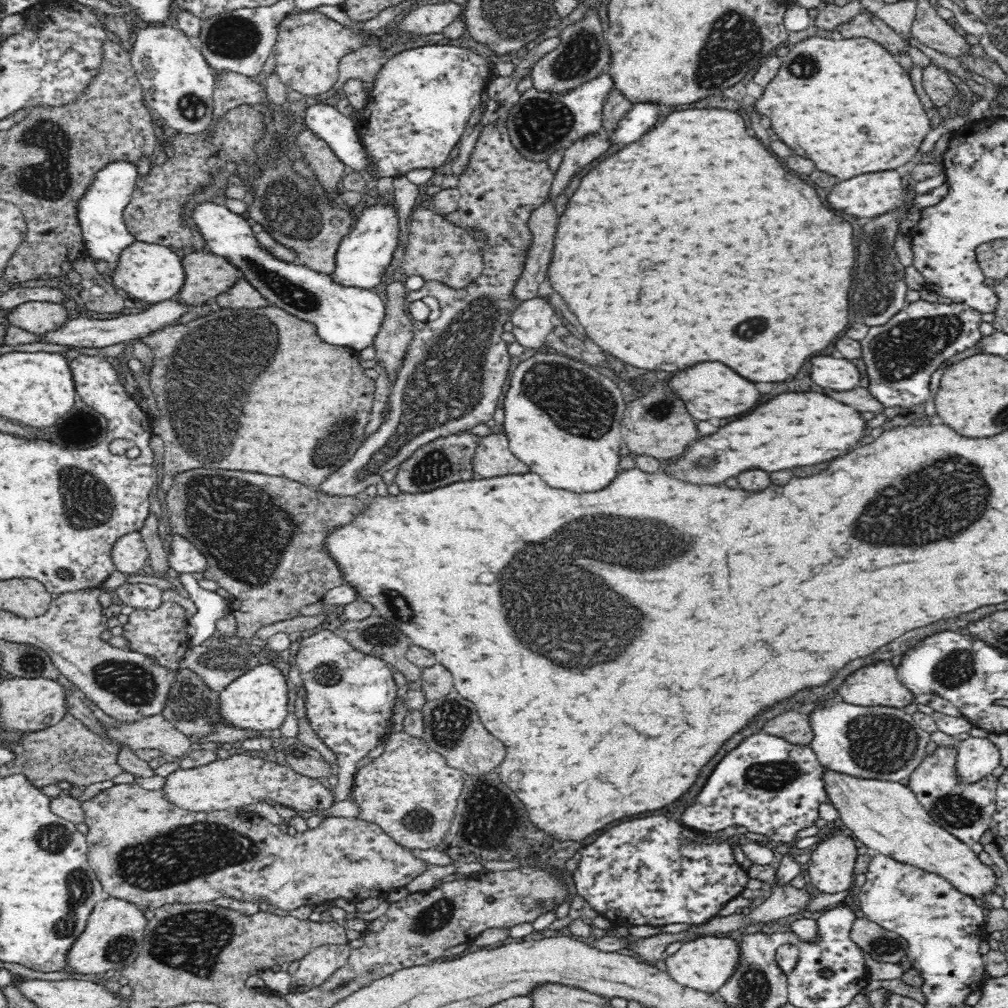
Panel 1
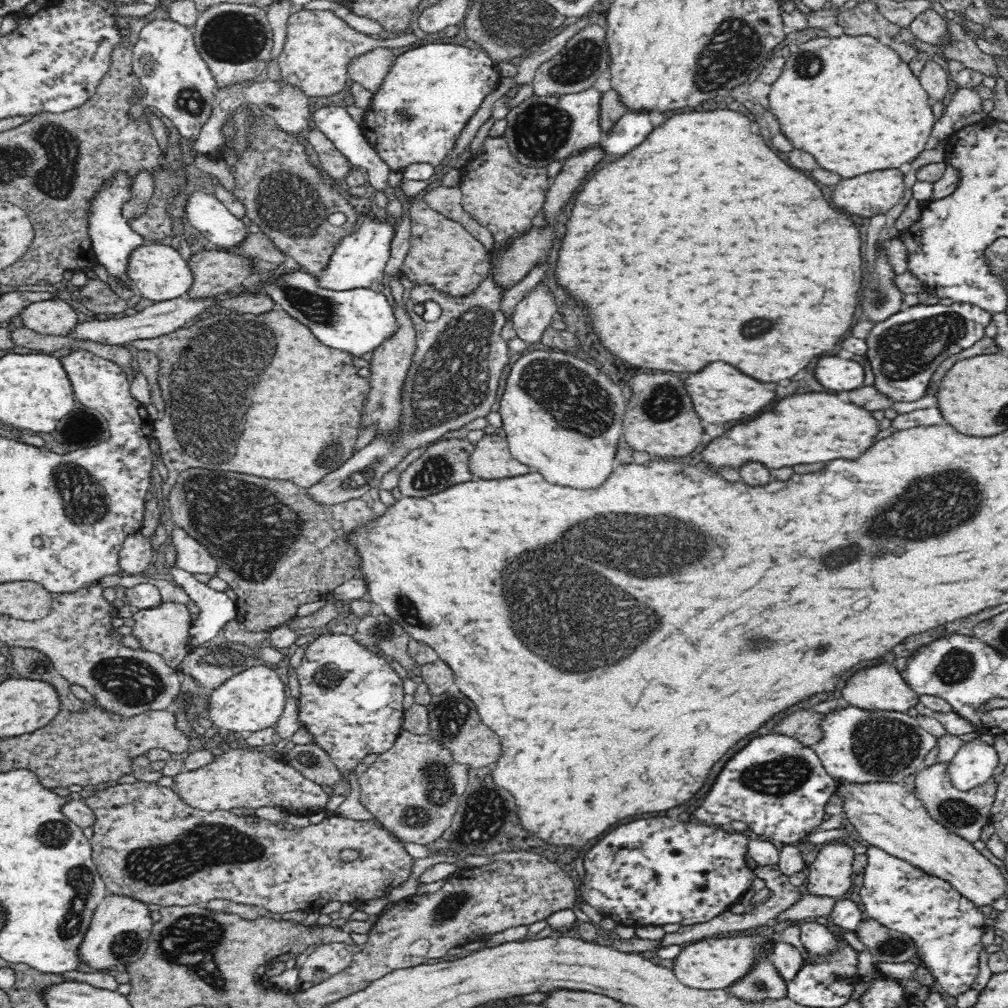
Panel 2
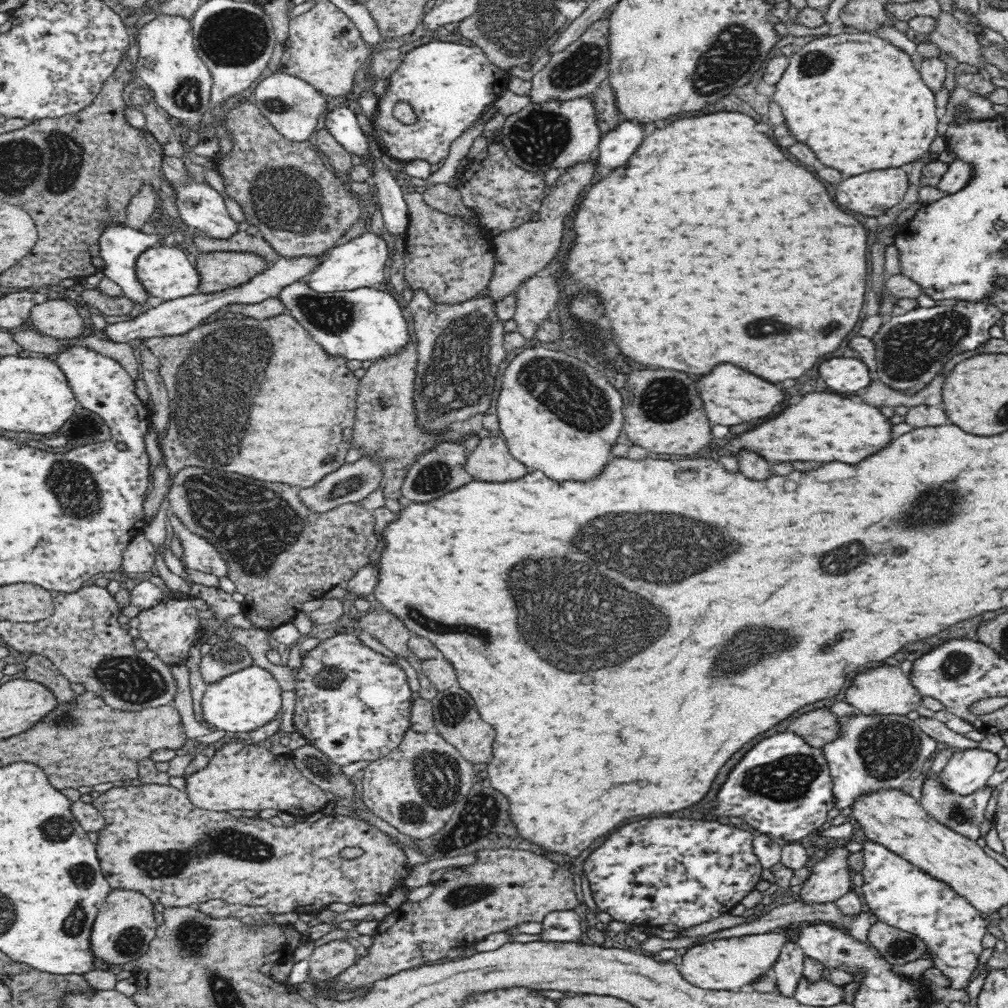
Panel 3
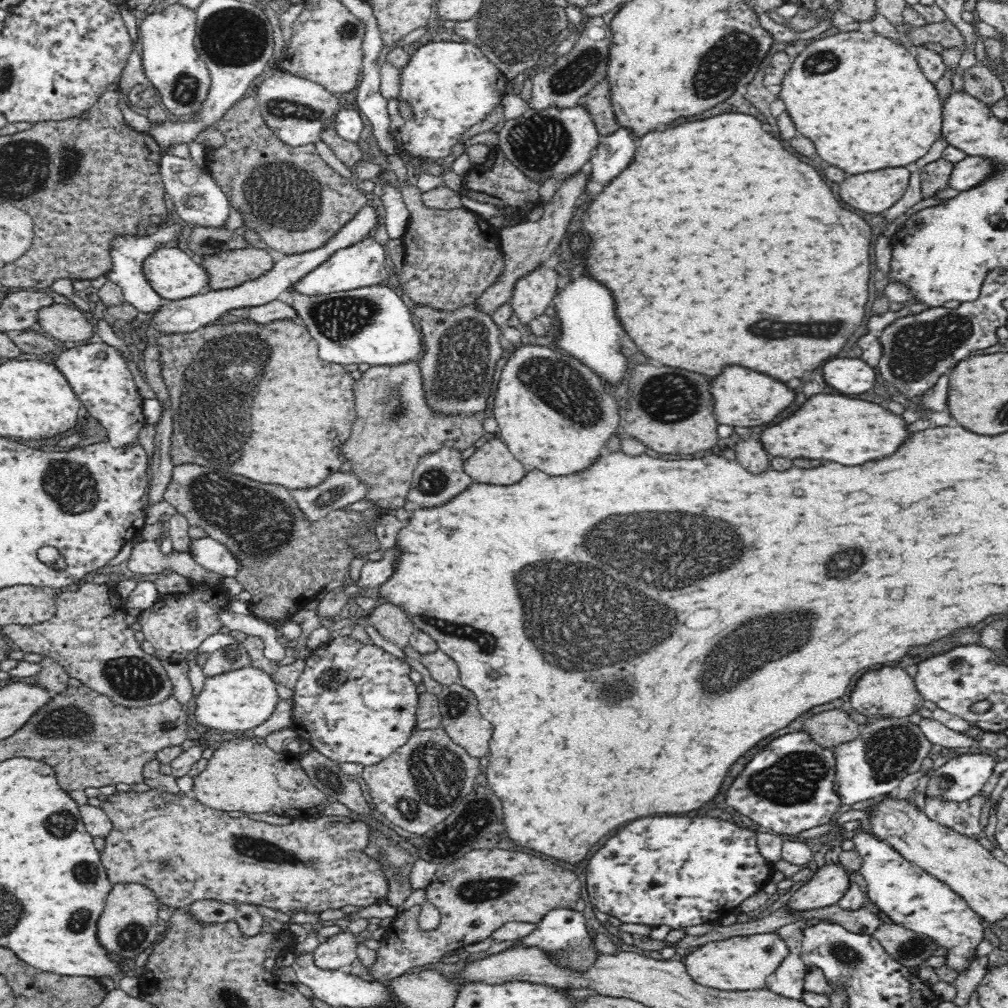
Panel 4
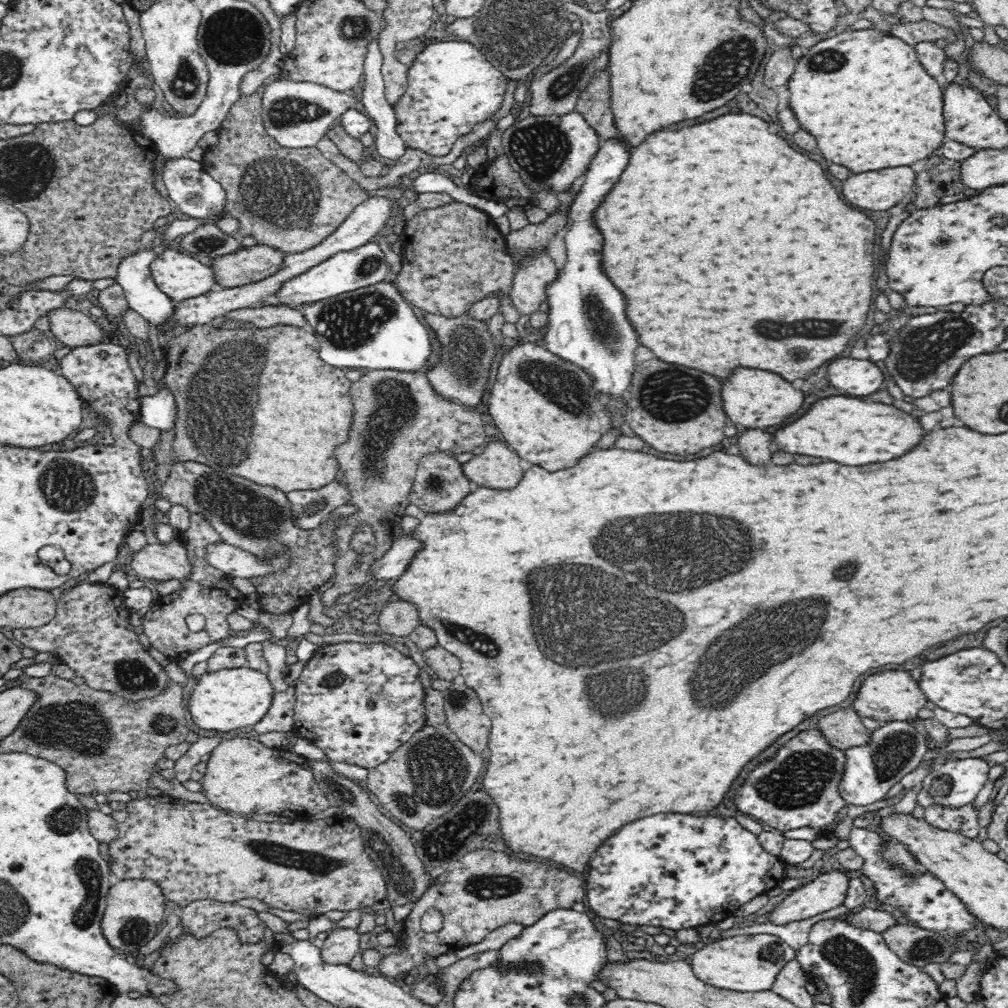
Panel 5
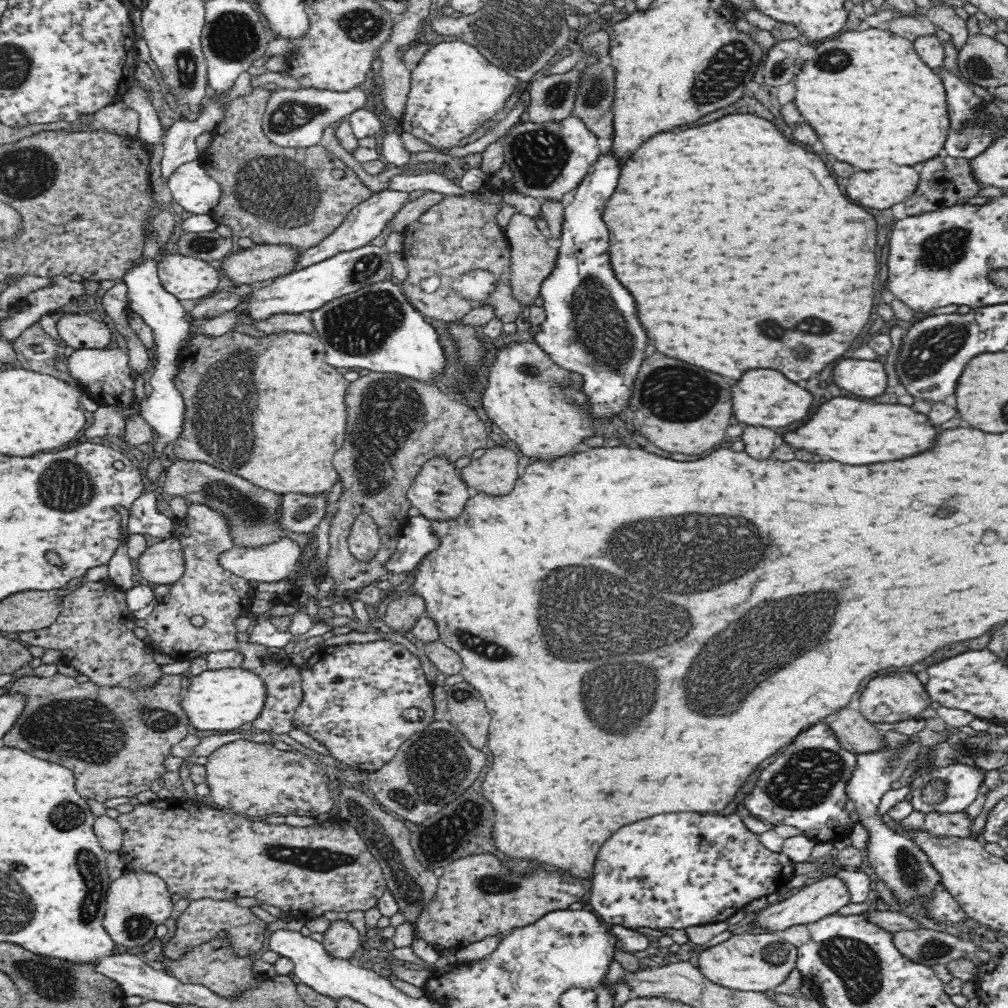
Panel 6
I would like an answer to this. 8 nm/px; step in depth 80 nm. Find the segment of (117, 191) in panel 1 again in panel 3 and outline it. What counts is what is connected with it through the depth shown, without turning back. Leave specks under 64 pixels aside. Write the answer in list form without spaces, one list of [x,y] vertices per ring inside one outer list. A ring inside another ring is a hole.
[[[128,226],[110,227],[102,232],[101,255],[104,263],[106,263],[103,273],[122,288],[126,298],[130,299],[132,303],[146,304],[146,302],[152,298],[137,276],[137,260],[141,255],[144,255],[150,247],[160,246],[160,241],[165,237],[164,233],[158,234],[158,236],[148,236],[148,234],[143,233],[141,230],[134,230]]]

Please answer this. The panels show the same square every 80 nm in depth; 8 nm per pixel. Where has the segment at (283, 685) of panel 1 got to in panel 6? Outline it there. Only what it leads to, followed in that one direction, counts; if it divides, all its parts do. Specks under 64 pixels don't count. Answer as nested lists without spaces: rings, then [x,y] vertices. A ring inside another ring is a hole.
[[[221,668],[207,669],[198,676],[193,676],[186,688],[186,692],[180,694],[178,704],[187,714],[189,724],[200,730],[225,730],[228,732],[237,732],[242,724],[253,722],[259,715],[264,704],[266,690],[263,680],[254,672],[240,668]]]

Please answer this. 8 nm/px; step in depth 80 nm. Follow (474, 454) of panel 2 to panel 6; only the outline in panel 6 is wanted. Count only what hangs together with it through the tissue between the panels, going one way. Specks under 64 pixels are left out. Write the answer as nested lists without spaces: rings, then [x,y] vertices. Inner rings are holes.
[[[491,444],[480,458],[472,459],[467,466],[462,468],[459,475],[463,484],[472,493],[485,494],[486,496],[506,496],[510,494],[519,477],[516,471],[518,458],[518,452],[503,445]]]

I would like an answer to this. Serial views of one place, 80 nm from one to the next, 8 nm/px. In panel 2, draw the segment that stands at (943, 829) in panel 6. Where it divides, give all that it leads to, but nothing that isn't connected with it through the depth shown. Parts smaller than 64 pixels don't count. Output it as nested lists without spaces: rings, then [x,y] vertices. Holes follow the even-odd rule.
[[[936,762],[932,766],[922,767],[916,774],[915,780],[915,796],[922,801],[931,818],[948,828],[950,832],[964,837],[971,843],[979,840],[983,827],[990,824],[990,814],[996,790],[995,778],[969,792],[956,790],[950,781],[948,762]]]

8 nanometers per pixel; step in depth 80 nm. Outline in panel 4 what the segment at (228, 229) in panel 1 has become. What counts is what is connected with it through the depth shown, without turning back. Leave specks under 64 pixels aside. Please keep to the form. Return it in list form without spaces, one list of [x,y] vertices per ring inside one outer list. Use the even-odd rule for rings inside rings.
[[[162,153],[159,160],[159,173],[164,189],[170,194],[170,198],[172,198],[176,207],[175,211],[180,218],[192,225],[226,226],[230,206],[228,196],[212,179],[213,176],[204,172],[202,167],[197,165],[192,158],[179,158]],[[370,286],[354,291],[335,292],[332,295],[306,297],[298,292],[288,291],[286,300],[303,319],[303,326],[320,346],[320,358],[332,364],[370,364],[378,366],[402,366],[410,362],[418,362],[425,355],[425,338],[421,330],[416,328],[410,308],[396,294],[393,286]]]

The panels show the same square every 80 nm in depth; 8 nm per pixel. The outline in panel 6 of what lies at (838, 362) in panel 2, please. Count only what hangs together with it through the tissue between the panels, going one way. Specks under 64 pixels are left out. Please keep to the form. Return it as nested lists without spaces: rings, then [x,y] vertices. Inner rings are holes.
[[[876,359],[842,360],[834,368],[834,380],[840,388],[862,398],[878,398],[888,388],[886,368]]]

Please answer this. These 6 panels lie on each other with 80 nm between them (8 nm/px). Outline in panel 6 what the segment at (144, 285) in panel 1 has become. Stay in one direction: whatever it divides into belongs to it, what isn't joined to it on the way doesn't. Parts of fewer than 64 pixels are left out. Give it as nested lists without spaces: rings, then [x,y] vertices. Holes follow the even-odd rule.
[[[176,253],[161,258],[157,273],[162,285],[180,301],[198,301],[216,294],[222,279],[222,272],[205,260]]]

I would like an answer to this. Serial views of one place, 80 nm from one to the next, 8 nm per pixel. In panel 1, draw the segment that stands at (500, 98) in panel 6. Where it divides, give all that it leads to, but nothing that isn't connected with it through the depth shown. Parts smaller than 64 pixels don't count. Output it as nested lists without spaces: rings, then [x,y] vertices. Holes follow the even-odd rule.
[[[439,43],[406,49],[386,62],[356,121],[362,143],[368,149],[370,159],[378,165],[378,178],[399,177],[416,168],[433,170],[448,160],[452,148],[463,137],[468,119],[481,103],[482,92],[494,78],[488,63],[484,56],[468,48]]]

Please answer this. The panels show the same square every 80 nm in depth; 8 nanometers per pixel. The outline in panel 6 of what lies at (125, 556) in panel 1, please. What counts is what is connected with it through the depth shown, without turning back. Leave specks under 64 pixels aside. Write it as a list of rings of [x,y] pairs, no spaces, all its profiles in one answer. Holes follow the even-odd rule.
[[[173,537],[148,547],[135,563],[140,576],[148,580],[151,586],[174,584],[185,571],[182,548]]]

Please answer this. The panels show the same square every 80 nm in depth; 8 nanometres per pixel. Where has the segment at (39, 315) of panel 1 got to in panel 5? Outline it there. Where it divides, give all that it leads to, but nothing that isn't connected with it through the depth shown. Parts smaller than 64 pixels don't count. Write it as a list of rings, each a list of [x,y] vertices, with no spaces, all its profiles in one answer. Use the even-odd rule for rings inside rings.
[[[64,308],[48,312],[50,335],[60,345],[73,348],[105,343],[106,332],[81,311]]]

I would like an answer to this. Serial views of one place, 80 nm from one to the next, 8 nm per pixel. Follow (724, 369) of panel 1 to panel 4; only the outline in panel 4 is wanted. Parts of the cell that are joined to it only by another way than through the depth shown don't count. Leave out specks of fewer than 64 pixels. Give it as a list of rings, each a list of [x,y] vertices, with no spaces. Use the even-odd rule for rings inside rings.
[[[734,366],[714,380],[714,398],[718,404],[717,419],[722,420],[722,424],[760,426],[776,422],[776,416],[780,416],[796,402],[796,392],[768,374]]]

